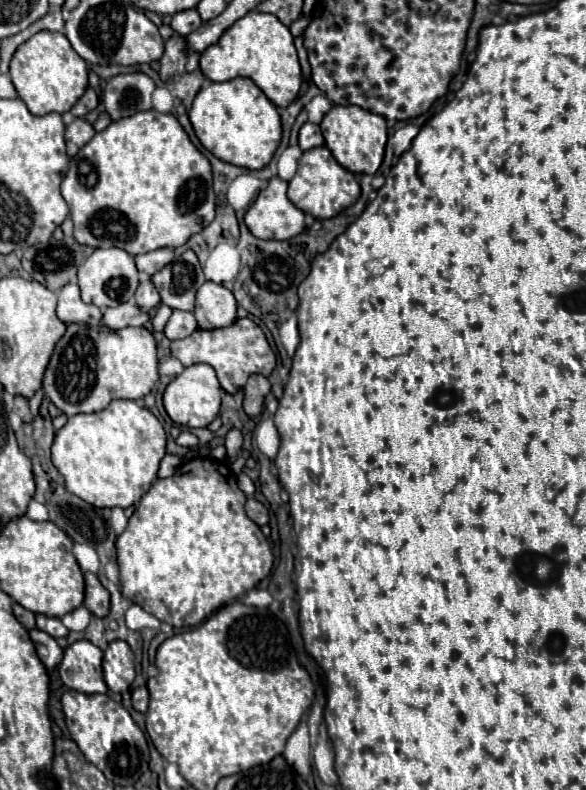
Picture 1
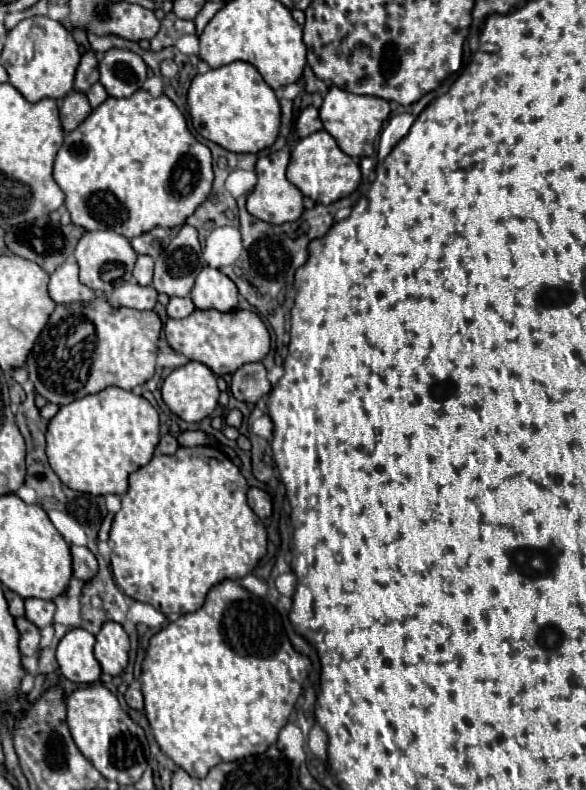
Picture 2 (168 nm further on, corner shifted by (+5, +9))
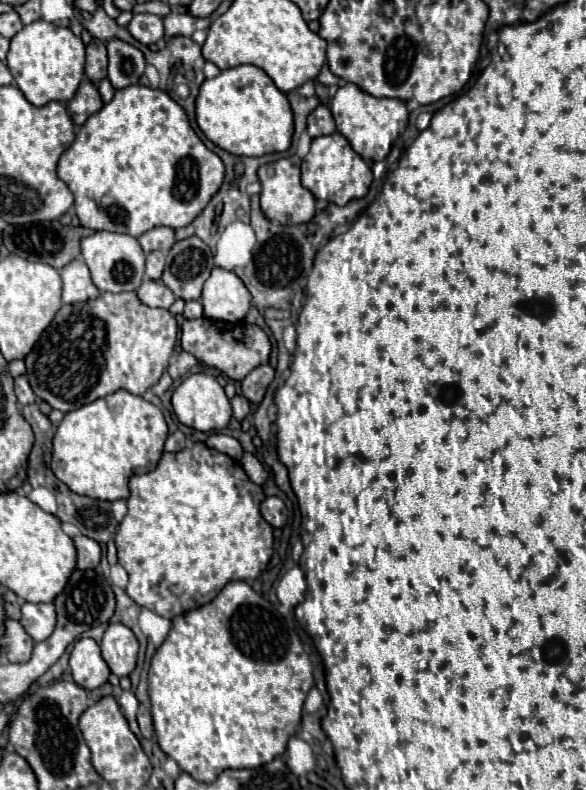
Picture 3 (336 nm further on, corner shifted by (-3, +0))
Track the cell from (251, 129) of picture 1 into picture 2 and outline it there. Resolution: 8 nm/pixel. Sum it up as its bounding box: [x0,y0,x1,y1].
[188,60,280,154]

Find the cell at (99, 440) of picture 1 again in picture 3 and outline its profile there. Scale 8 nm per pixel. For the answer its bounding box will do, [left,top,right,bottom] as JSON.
[52,391,168,501]

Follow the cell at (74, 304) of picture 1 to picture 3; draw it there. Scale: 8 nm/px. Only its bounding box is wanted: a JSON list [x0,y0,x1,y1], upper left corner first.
[60,259,100,305]

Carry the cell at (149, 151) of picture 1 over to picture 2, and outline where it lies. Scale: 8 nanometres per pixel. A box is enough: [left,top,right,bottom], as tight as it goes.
[54,90,212,238]

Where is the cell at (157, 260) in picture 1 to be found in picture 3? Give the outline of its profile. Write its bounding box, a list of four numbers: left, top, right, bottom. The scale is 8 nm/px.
[138,227,176,253]

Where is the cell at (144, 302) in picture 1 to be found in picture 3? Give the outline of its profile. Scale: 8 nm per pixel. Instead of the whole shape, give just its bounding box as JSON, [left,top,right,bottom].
[146,251,166,281]

